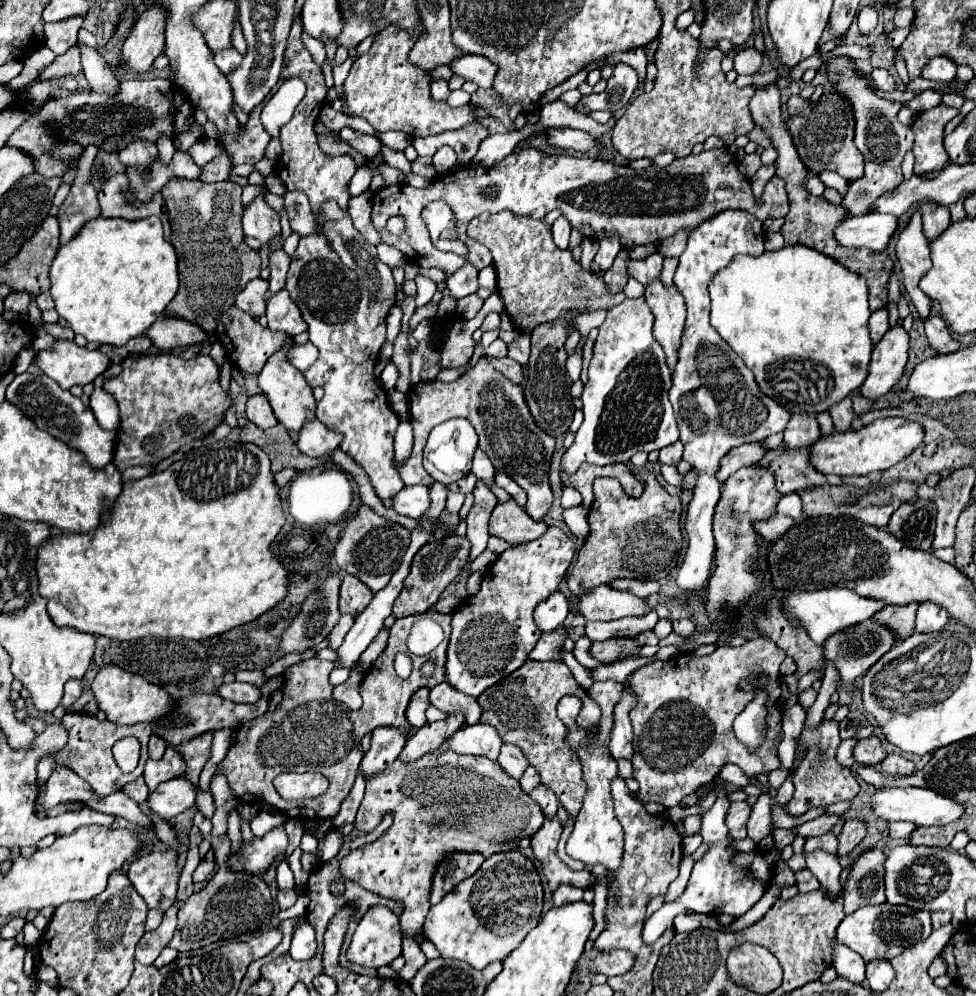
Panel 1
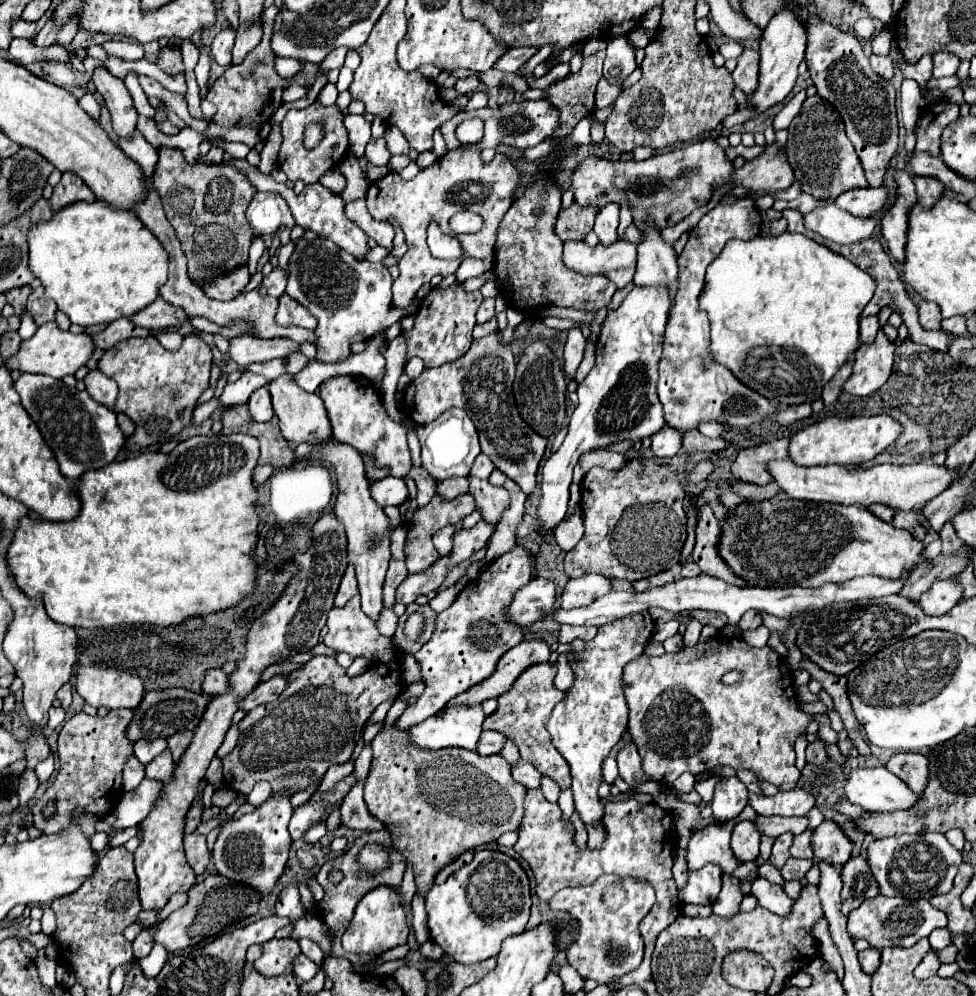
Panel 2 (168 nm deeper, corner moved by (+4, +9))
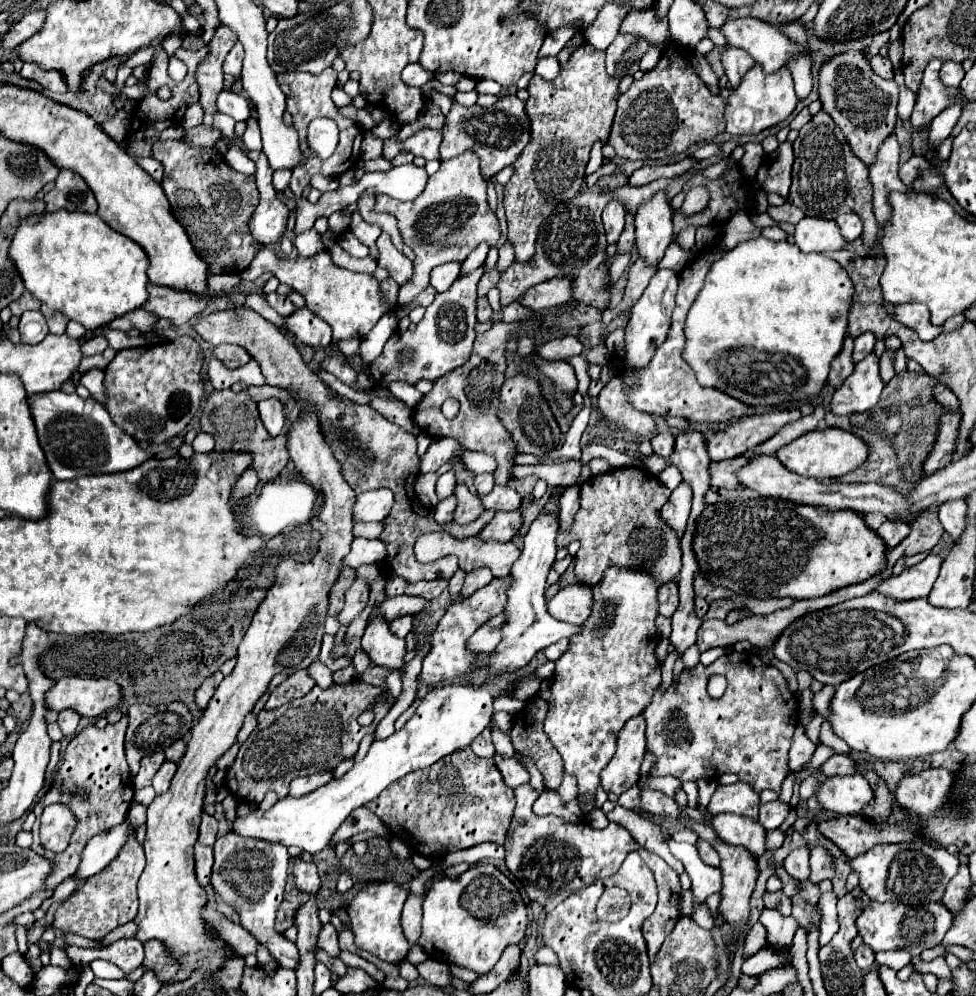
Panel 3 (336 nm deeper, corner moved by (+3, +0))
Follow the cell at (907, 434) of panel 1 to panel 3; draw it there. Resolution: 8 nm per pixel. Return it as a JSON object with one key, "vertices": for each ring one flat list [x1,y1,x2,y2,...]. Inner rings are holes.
{"vertices":[[827,428,827,430,811,430,799,436,797,440,781,448,777,452,777,458,785,468,789,468,795,474,825,480,825,478,839,478,847,472,853,472,855,468,859,468,859,464,863,464,867,452,869,452,869,444,861,436,841,428]]}

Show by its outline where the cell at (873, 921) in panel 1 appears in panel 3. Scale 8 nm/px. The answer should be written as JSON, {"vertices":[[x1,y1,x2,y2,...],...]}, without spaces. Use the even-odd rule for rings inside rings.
{"vertices":[[873,902,871,908,863,910,863,914,857,918,857,930,863,936,863,942,871,946,875,952,879,950,907,950,909,954,917,956,925,948,933,948,943,940,947,930,953,924,951,912,939,904,931,902,925,906,905,906,899,902]]}

